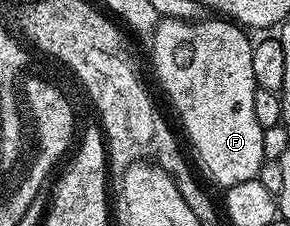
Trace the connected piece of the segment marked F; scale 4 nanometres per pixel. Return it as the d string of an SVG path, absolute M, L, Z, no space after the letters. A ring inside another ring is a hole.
M206 17L199 18L197 21L188 19L162 19L152 32L150 43L150 59L154 62L154 75L158 78L160 86L166 90L166 95L170 98L170 103L174 106L174 111L178 114L178 119L182 122L182 127L186 130L186 135L190 138L190 147L194 150L194 155L198 158L198 163L202 166L202 171L214 183L219 183L222 189L232 185L240 185L240 181L252 181L258 178L260 165L266 162L264 153L264 131L260 121L256 121L256 109L252 105L254 96L254 78L252 77L252 49L254 43L249 39L247 32L239 24L226 17Z

